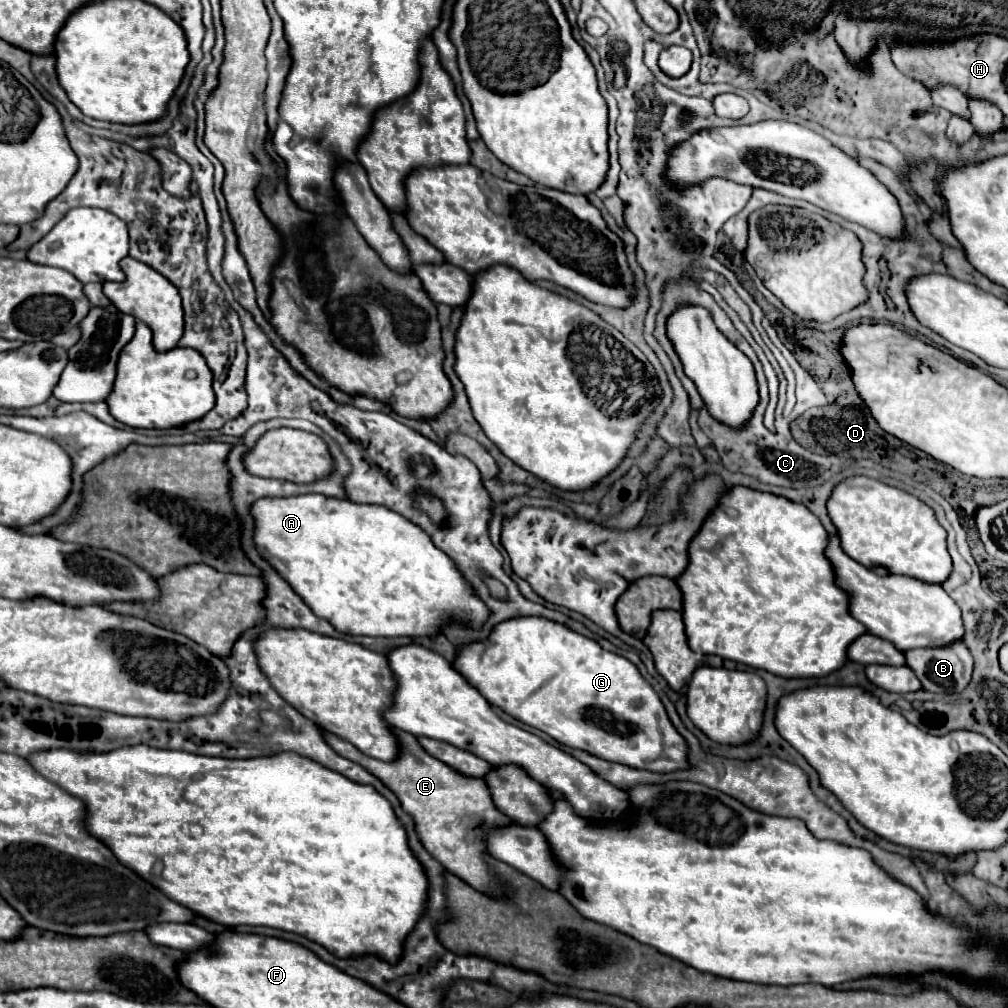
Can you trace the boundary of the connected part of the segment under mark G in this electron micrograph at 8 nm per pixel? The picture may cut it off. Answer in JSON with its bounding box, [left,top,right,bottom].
[453,618,691,774]

